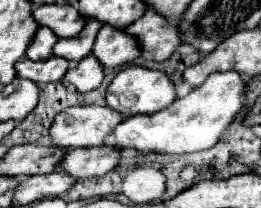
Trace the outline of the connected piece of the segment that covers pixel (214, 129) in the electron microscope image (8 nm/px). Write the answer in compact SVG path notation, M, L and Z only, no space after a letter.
M217 72L209 74L209 78L189 92L185 98L175 100L169 108L155 114L141 114L125 118L115 128L117 148L133 148L137 152L157 152L157 154L189 154L207 150L217 144L221 132L231 124L235 114L243 106L243 90L245 82L241 74L233 72Z

